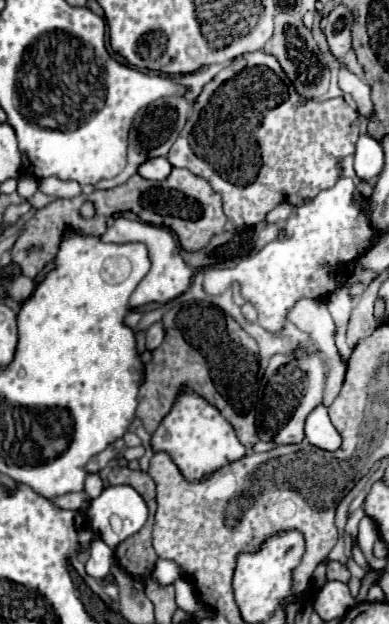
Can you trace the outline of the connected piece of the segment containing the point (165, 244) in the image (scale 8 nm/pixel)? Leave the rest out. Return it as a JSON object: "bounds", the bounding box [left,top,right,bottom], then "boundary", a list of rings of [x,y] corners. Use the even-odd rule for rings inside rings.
{"bounds":[102,218,192,308],"boundary":[[[118,218],[114,222],[114,226],[110,226],[106,230],[106,234],[102,236],[104,242],[144,242],[148,246],[148,252],[150,252],[150,262],[152,262],[152,268],[150,272],[144,276],[144,280],[140,282],[140,286],[134,290],[132,298],[130,298],[130,306],[132,308],[138,308],[138,306],[144,306],[144,304],[150,304],[150,302],[158,302],[158,304],[166,304],[170,300],[174,300],[176,296],[184,294],[192,282],[192,268],[182,260],[180,256],[180,250],[178,250],[178,244],[172,236],[170,230],[166,228],[160,228],[160,226],[154,226],[154,224],[146,224],[146,222],[140,222],[140,220],[126,220],[126,218]]]}

